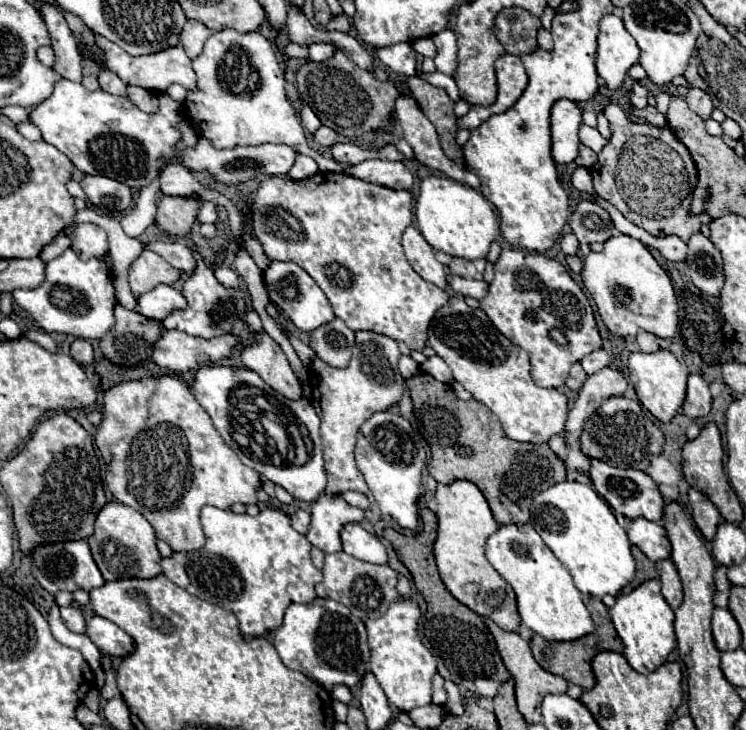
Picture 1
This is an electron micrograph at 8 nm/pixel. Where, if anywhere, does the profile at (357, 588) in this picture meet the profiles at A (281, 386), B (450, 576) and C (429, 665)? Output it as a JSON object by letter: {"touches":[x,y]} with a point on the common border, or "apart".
{"A":"apart","B":"apart","C":{"touches":[383,612]}}

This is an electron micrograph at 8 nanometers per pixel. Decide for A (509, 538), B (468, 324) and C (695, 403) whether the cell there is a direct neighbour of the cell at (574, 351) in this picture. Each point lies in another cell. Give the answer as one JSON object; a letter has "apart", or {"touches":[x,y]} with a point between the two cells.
{"A":"apart","B":{"touches":[519,347]},"C":"apart"}

